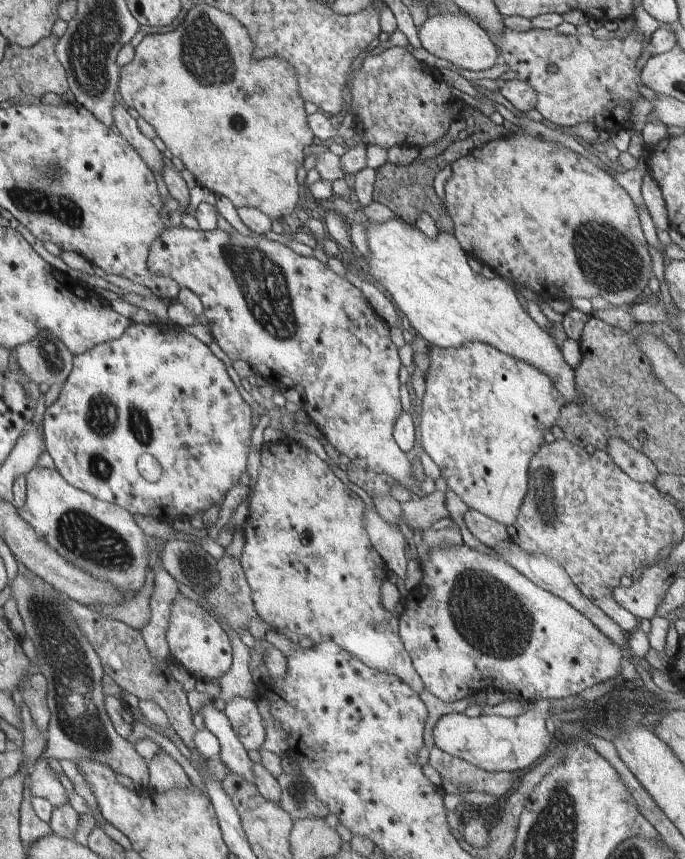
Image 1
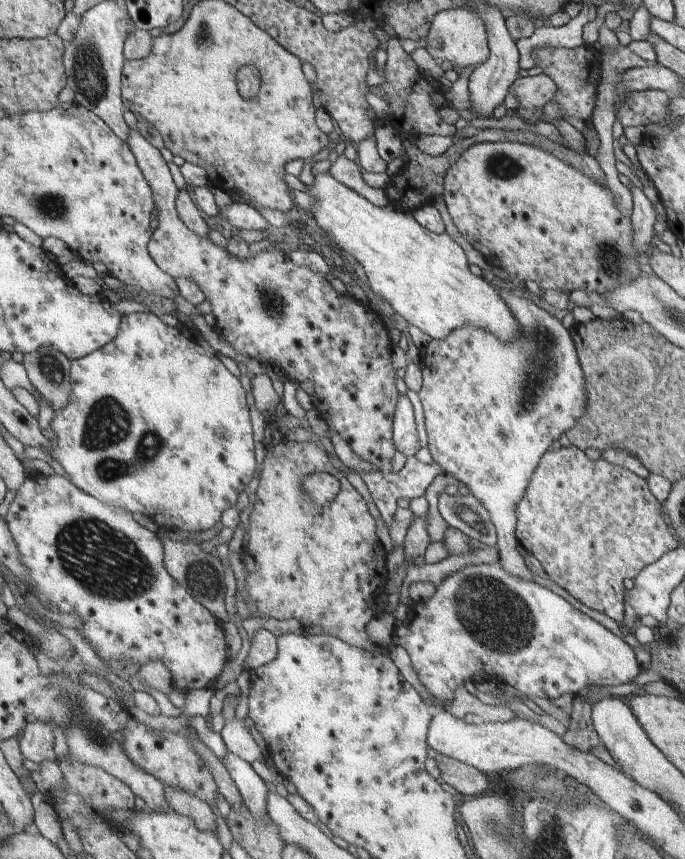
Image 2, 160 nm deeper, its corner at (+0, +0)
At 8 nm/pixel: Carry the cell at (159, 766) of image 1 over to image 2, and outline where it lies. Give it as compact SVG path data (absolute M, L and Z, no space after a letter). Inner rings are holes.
M167 787L165 789L165 797L168 799L172 810L194 819L196 826L200 830L216 830L216 815L210 808L211 806L198 798L198 796L192 795L187 791Z

